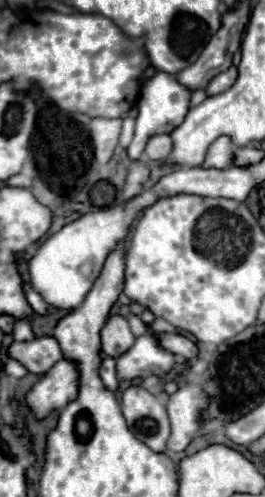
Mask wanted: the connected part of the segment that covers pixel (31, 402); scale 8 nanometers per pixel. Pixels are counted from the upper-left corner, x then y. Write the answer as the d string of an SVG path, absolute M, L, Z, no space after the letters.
M70 360L56 362L26 394L24 402L36 420L46 418L52 410L62 410L78 394L78 370Z

